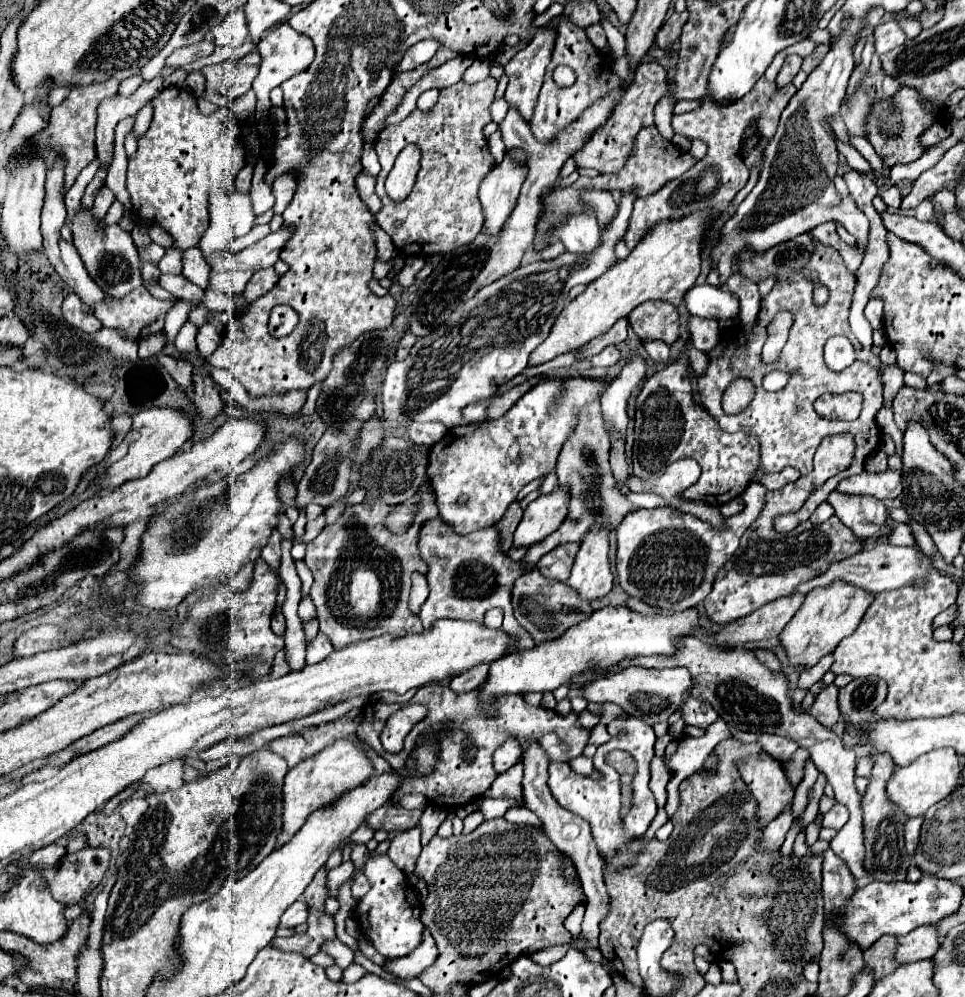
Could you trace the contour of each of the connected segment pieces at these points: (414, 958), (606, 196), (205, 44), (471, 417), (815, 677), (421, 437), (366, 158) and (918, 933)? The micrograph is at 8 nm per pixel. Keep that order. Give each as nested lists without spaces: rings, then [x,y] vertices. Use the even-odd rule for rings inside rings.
[[[425,933],[423,943],[409,955],[399,957],[399,959],[387,959],[383,965],[383,971],[391,973],[397,979],[409,981],[417,979],[429,965],[433,965],[438,956],[438,950],[433,937]]]
[[[585,191],[581,197],[583,197],[583,201],[587,201],[589,205],[595,207],[597,221],[599,221],[601,229],[609,221],[613,221],[613,213],[617,213],[617,203],[613,201],[609,191]]]
[[[201,41],[201,43],[195,43],[195,45],[189,45],[189,47],[181,47],[181,49],[175,49],[167,59],[165,59],[165,65],[167,67],[185,67],[189,63],[193,63],[195,59],[203,57],[203,55],[211,55],[213,53],[213,43],[211,41]]]
[[[495,393],[493,397],[487,397],[487,401],[477,401],[477,403],[473,403],[473,405],[467,405],[467,409],[461,413],[461,415],[463,415],[463,423],[485,421],[485,419],[487,419],[487,405],[489,405],[489,401],[493,401],[497,395],[501,395],[501,393]]]
[[[825,655],[825,657],[823,657],[817,665],[813,665],[811,669],[801,669],[798,688],[809,689],[809,687],[813,686],[813,683],[821,681],[821,677],[829,671],[831,663],[833,663],[833,657],[831,657],[831,655]]]
[[[411,421],[409,425],[405,425],[405,431],[407,431],[409,439],[411,439],[415,445],[423,443],[423,445],[427,445],[427,447],[435,445],[437,441],[441,441],[441,439],[445,437],[445,433],[447,433],[445,425],[441,425],[439,421],[431,421],[431,423]]]
[[[373,143],[363,145],[363,171],[371,177],[377,177],[381,171],[381,165],[377,161],[377,153],[373,149]]]
[[[937,925],[917,927],[911,933],[907,933],[903,937],[897,937],[897,941],[899,941],[899,945],[897,945],[897,961],[901,965],[921,961],[921,959],[929,959],[939,949]]]

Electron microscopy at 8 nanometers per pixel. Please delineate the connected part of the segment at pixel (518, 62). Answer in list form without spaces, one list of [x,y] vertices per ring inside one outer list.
[[[553,27],[537,33],[533,41],[505,65],[505,75],[509,77],[505,99],[511,107],[517,107],[527,121],[531,121],[543,85],[543,73],[555,41],[553,33]]]

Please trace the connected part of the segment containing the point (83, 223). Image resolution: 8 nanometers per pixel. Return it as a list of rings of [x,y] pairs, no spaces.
[[[83,207],[79,209],[77,217],[73,219],[73,237],[75,237],[75,247],[93,277],[93,281],[111,297],[121,299],[129,291],[141,285],[141,273],[139,273],[139,257],[137,257],[137,247],[127,231],[123,231],[119,225],[107,227],[103,233],[97,233],[97,221],[91,217],[89,211]]]

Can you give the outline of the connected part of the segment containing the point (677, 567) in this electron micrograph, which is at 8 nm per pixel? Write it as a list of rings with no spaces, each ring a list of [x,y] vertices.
[[[760,483],[749,484],[742,494],[745,500],[743,513],[734,515],[729,519],[729,527],[723,531],[713,529],[711,525],[699,521],[689,513],[681,513],[673,507],[655,507],[655,509],[637,509],[621,521],[617,529],[617,579],[627,595],[633,595],[645,601],[651,607],[659,607],[665,611],[683,611],[689,607],[697,607],[713,587],[717,569],[737,553],[737,545],[743,533],[750,527],[760,514],[767,489]]]

